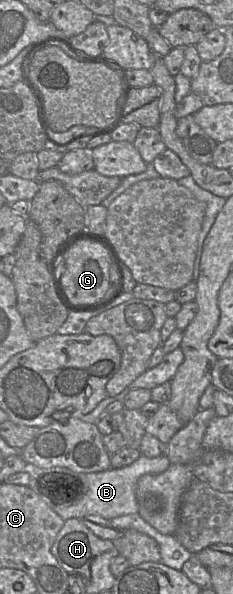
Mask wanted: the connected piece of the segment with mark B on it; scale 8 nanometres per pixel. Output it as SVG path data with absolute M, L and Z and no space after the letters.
M166 455L158 457L140 457L132 464L119 468L110 468L106 471L92 473L77 473L65 467L50 468L54 472L66 473L77 477L83 483L83 489L78 498L63 502L61 504L53 504L48 502L50 508L55 511L64 521L72 518L82 518L85 516L100 516L105 519L113 519L122 517L122 515L132 515L138 513L138 503L136 500L135 489L139 478L146 474L160 474L167 470L170 461Z

